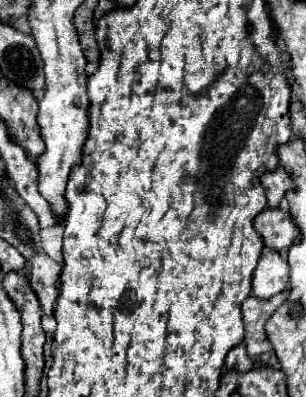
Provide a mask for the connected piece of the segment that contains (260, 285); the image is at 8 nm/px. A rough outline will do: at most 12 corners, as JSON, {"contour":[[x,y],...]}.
{"contour":[[265,249],[253,273],[253,295],[285,291],[289,263]]}

